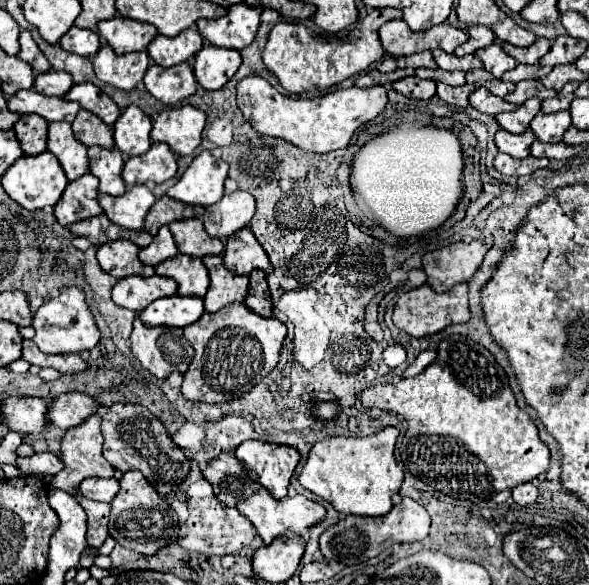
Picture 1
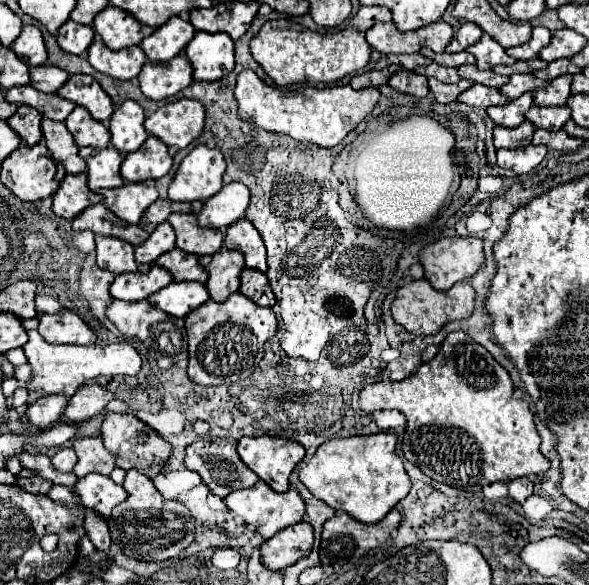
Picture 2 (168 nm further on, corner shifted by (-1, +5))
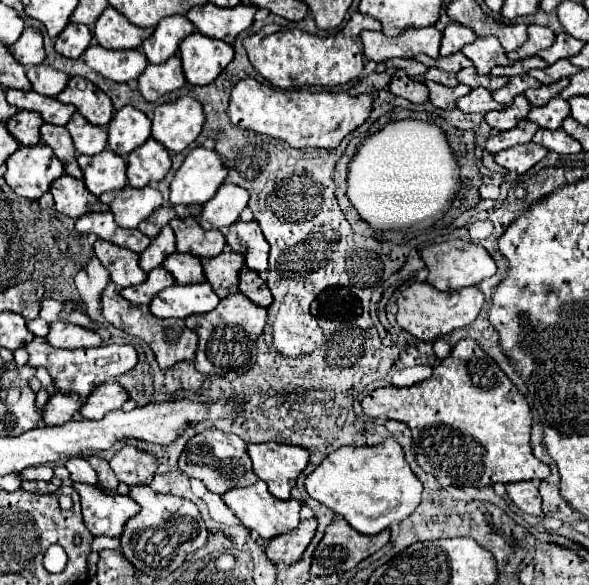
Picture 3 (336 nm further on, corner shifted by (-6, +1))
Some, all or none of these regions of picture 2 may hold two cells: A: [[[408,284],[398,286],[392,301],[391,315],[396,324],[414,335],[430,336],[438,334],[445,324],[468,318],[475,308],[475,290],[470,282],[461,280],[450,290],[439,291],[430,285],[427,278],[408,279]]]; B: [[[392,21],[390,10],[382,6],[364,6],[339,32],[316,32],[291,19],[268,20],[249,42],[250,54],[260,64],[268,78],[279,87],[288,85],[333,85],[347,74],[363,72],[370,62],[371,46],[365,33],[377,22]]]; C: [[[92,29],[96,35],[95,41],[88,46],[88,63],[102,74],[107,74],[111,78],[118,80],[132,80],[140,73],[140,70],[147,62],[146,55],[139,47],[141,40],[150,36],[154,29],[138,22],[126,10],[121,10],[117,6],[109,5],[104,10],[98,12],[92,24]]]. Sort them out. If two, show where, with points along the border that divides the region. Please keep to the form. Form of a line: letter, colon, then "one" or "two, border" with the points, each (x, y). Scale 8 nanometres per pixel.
A: one
B: one
C: two, border (96, 38), (98, 37), (107, 47), (114, 50), (129, 45), (138, 45)

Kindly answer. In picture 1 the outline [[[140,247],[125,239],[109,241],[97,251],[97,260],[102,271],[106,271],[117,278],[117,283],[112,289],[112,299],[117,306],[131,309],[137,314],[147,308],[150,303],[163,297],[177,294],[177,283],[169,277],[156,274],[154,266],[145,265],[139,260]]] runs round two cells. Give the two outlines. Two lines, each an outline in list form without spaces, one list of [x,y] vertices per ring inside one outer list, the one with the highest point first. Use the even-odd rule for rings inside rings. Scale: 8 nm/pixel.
[[[125,239],[109,241],[97,251],[97,260],[102,271],[106,271],[117,280],[130,274],[152,276],[156,274],[154,266],[145,265],[139,260],[140,247]]]
[[[130,274],[117,280],[112,289],[112,299],[117,306],[138,314],[156,299],[176,295],[177,288],[177,283],[169,277]]]

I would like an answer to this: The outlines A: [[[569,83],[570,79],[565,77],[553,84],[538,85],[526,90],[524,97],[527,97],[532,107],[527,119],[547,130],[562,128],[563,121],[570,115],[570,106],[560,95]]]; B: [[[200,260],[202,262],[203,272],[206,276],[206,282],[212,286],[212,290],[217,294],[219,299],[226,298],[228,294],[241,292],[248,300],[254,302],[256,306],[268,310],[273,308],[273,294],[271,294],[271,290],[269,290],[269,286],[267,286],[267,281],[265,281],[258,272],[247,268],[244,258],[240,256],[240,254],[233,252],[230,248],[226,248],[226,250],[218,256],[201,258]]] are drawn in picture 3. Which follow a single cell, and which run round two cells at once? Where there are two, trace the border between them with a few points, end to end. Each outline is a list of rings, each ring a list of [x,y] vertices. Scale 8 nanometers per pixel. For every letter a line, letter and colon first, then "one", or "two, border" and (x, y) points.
A: two, border (559, 96), (555, 95), (547, 103), (532, 107)
B: two, border (245, 267), (238, 273), (238, 289), (240, 291)

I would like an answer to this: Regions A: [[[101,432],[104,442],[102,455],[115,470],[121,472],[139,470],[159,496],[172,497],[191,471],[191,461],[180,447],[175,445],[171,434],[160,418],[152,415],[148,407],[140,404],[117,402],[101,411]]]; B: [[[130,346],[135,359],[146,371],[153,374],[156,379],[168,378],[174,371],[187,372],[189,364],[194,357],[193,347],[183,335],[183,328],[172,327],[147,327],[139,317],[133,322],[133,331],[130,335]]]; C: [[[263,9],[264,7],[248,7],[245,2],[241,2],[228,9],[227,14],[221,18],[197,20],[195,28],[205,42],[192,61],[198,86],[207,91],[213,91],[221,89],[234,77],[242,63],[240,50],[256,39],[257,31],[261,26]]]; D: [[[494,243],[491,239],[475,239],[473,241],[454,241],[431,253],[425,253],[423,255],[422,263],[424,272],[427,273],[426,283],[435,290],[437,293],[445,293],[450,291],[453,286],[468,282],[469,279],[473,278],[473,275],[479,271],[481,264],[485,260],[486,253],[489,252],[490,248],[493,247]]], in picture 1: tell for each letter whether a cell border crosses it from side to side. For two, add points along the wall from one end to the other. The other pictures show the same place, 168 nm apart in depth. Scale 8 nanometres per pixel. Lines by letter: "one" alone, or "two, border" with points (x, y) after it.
A: one
B: one
C: two, border (205, 44), (209, 43), (219, 47), (236, 48), (239, 51)
D: one

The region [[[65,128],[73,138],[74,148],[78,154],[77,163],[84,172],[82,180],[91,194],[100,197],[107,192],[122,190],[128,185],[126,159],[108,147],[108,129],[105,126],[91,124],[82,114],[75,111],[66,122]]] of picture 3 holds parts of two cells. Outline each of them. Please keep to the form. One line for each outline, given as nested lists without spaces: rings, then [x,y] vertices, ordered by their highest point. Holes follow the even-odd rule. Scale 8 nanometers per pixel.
[[[78,111],[72,114],[65,128],[73,138],[74,148],[78,155],[93,156],[100,154],[108,147],[108,129],[105,126],[91,124]]]
[[[109,147],[93,156],[78,155],[77,163],[84,172],[82,180],[87,190],[97,197],[122,190],[128,185],[126,159],[112,152]]]

